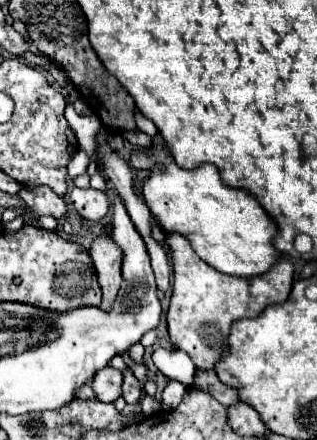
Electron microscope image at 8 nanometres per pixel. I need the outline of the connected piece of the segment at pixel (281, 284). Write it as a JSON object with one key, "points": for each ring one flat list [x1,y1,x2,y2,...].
{"points":[[167,235,167,243,173,255,173,295,167,311,171,343,175,349,185,351,197,369,213,369,229,347,227,337,233,321,257,317,265,307,283,303,289,297,293,285,293,265,287,259,279,259,271,271,263,277,253,277,249,283,249,279,231,277,207,265,193,253,183,235]]}

